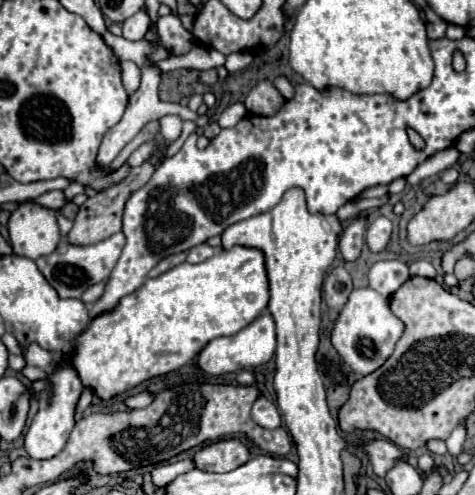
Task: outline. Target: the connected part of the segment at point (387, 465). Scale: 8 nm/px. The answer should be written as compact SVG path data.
M386 439L370 441L370 443L364 443L362 447L368 453L368 457L372 461L372 467L374 467L374 473L378 477L384 477L396 463L400 463L400 459L408 461L406 453L400 447L396 447L394 443L386 441Z

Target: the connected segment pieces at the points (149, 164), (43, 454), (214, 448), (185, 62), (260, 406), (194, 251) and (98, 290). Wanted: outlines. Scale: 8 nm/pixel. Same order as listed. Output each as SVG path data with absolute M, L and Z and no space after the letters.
M158 139L158 147L152 151L152 155L150 155L142 165L132 167L130 175L128 175L122 183L118 183L118 185L114 185L114 187L110 187L110 189L106 189L106 191L96 193L94 197L86 199L86 203L80 207L80 211L78 211L78 215L76 215L76 219L74 219L74 225L72 225L72 229L70 229L68 237L66 237L68 243L78 245L78 247L86 247L86 245L104 241L104 239L112 237L114 233L122 231L122 211L124 211L124 203L126 203L126 199L130 197L132 191L140 189L140 187L152 177L154 169L158 167L158 161L162 161L162 159L166 157L166 149L168 149L166 141Z
M64 363L58 373L50 375L50 383L52 383L52 395L48 397L48 401L40 403L40 409L24 437L24 449L32 459L52 459L54 455L58 455L66 445L66 439L74 427L74 409L82 393L82 383L76 371L70 367L70 363Z
M218 439L196 451L192 457L200 471L208 473L228 473L242 467L250 459L250 449L240 439Z
M194 47L188 55L182 57L168 57L164 61L156 61L156 67L160 67L162 73L172 71L172 69L196 69L196 71L206 71L206 69L214 69L224 65L226 57L216 51L216 49L208 49L208 47Z
M258 397L258 401L252 405L252 419L266 429L274 429L274 427L282 425L276 405L272 401L268 401L266 397Z
M196 245L196 247L192 247L192 249L188 251L186 261L188 261L188 263L202 263L202 261L210 259L212 255L214 255L214 249L212 249L212 247L208 247L208 245Z
M100 281L92 287L88 287L88 291L84 291L84 295L82 295L82 301L84 303L96 303L100 299L100 295L104 295L104 283L106 281Z

